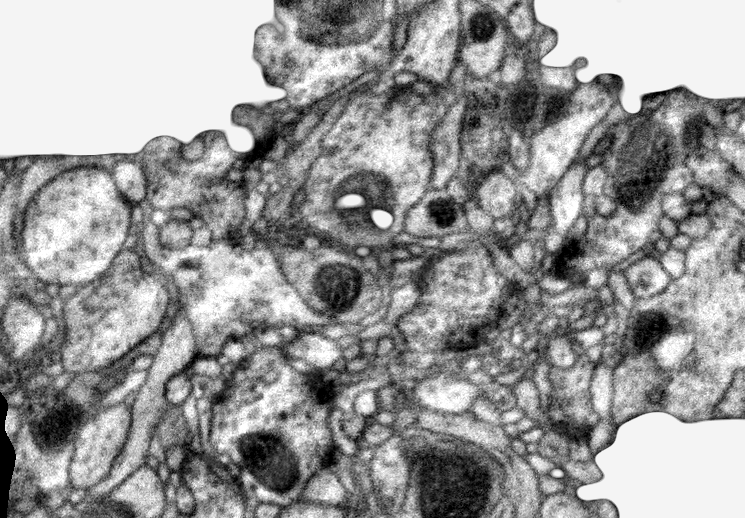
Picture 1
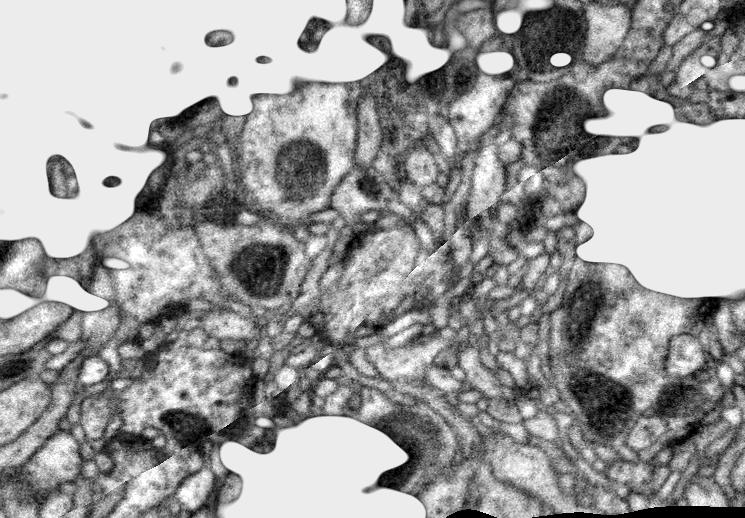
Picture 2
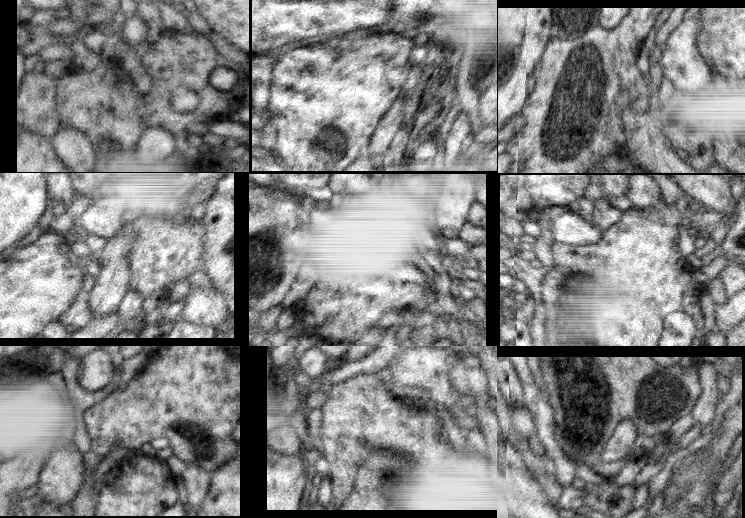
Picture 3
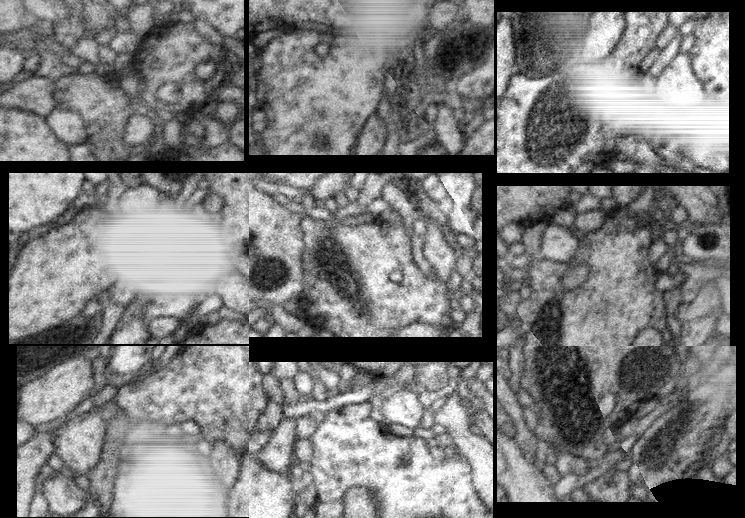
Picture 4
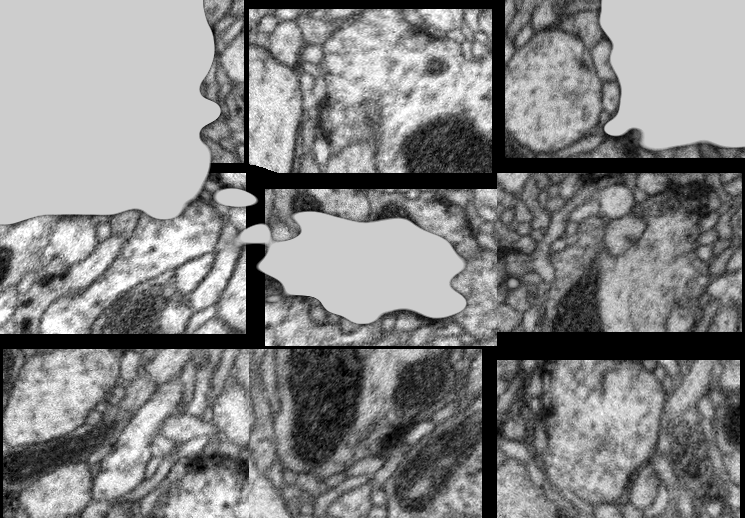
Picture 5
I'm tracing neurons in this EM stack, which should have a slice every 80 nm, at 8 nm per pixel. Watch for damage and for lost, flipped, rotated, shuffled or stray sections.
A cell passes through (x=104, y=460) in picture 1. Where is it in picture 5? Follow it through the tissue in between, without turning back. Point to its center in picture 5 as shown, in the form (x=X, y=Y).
(x=64, y=494)

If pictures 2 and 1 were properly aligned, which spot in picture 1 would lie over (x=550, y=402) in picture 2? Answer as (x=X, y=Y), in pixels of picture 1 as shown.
(x=599, y=443)

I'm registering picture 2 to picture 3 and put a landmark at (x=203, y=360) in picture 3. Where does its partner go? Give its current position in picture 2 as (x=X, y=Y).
(x=207, y=360)

